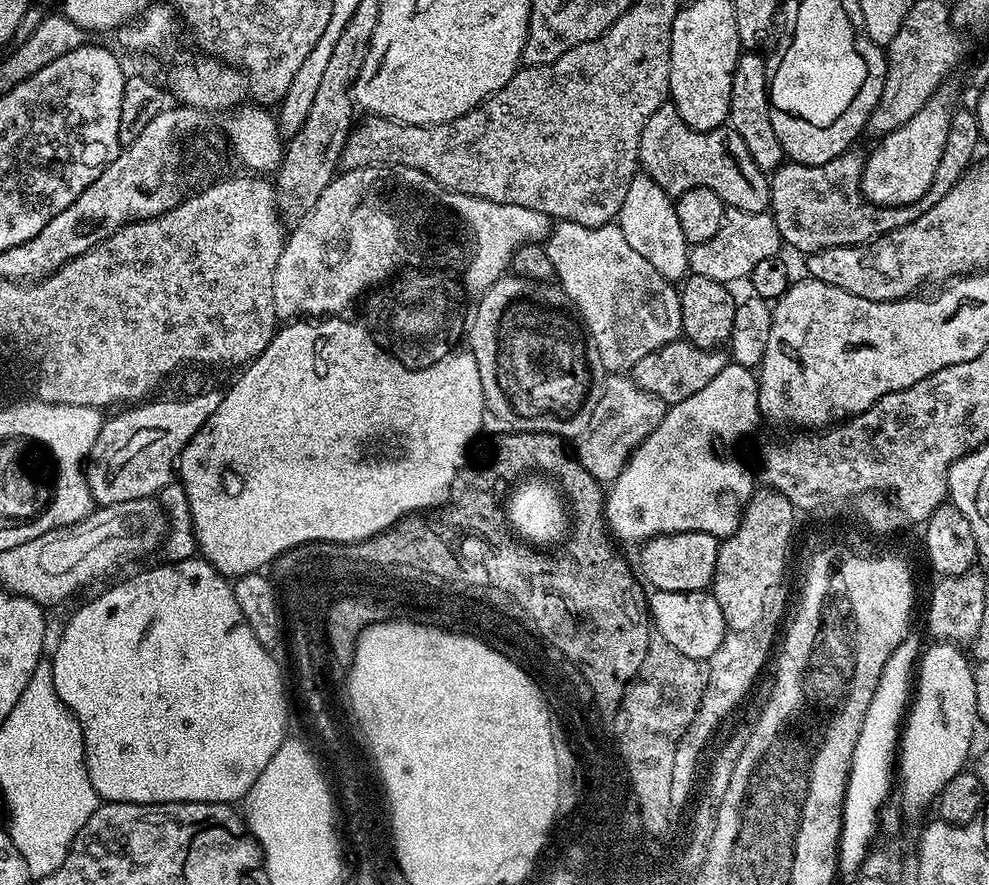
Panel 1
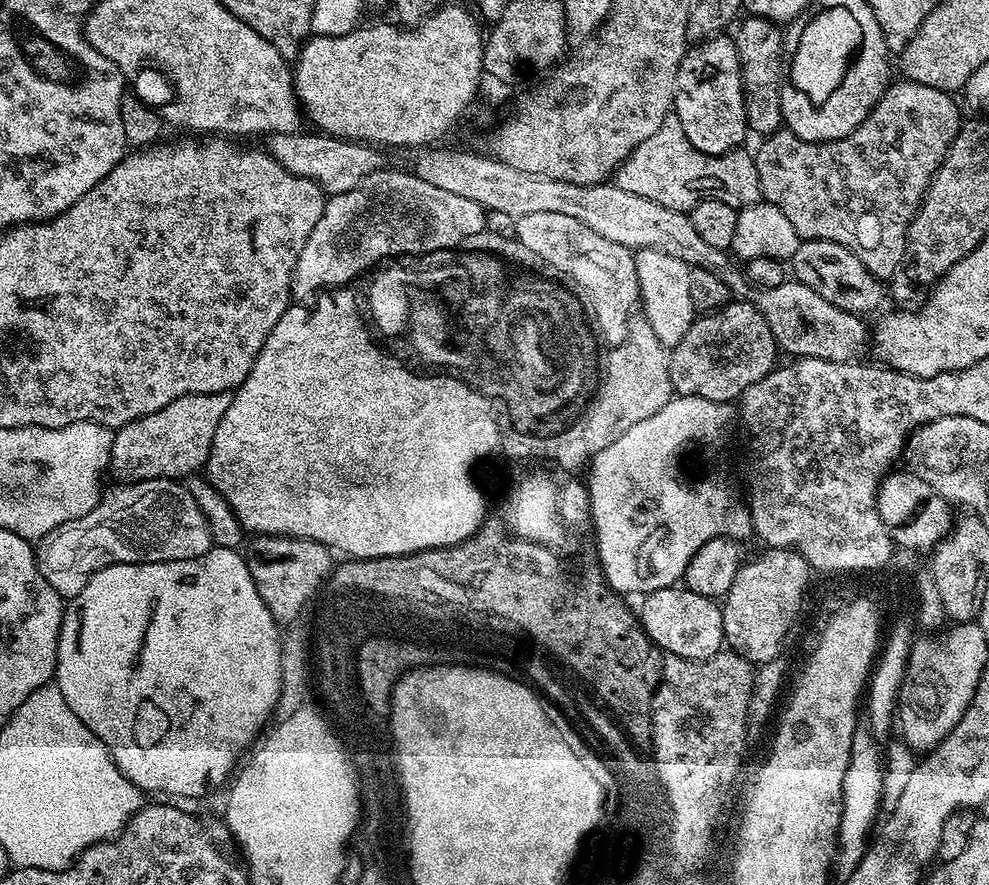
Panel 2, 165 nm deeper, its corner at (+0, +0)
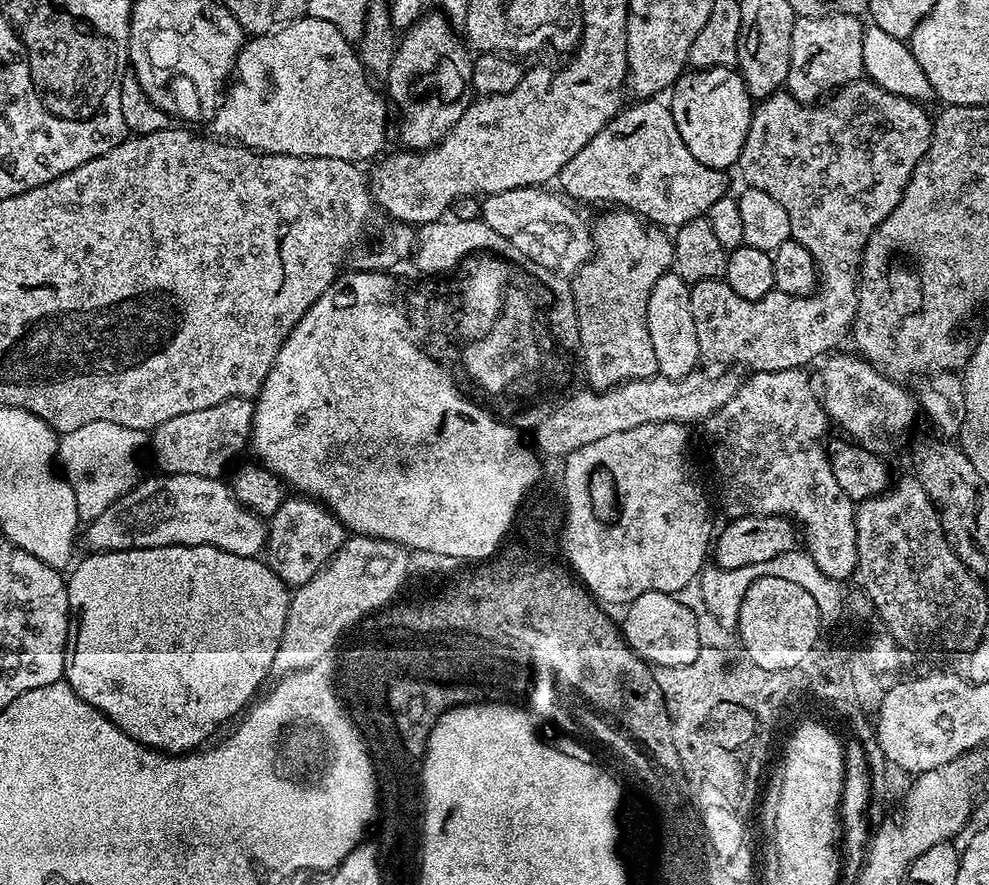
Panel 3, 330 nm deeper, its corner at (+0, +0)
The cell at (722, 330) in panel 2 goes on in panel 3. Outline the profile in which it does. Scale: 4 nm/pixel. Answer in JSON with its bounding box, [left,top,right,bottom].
[690,78,934,373]

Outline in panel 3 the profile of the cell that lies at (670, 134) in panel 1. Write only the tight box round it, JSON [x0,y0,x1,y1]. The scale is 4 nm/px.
[558,98,729,230]

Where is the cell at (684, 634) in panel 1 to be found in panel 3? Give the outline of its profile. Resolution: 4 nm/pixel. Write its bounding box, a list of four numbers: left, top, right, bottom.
[622,592,702,666]

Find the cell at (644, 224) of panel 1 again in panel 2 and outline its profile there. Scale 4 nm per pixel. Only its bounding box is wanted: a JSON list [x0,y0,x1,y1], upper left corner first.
[635,248,698,350]

